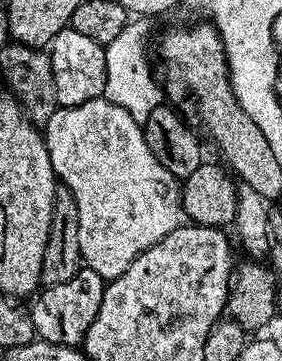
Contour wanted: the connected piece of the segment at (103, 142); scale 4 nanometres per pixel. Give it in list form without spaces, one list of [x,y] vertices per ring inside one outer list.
[[[99,96],[87,103],[59,107],[53,112],[48,123],[43,126],[43,136],[47,147],[47,155],[51,159],[53,176],[57,178],[60,184],[66,185],[71,191],[73,202],[76,203],[79,211],[79,251],[81,252],[84,268],[98,273],[106,283],[115,280],[119,275],[123,275],[123,271],[127,271],[127,267],[131,267],[131,263],[135,263],[135,259],[139,259],[139,255],[143,255],[143,251],[155,247],[155,243],[159,243],[159,239],[163,239],[171,231],[175,231],[182,225],[181,186],[178,178],[173,177],[171,171],[167,171],[167,167],[163,167],[163,163],[159,163],[159,159],[155,159],[155,155],[151,155],[151,147],[147,147],[145,142],[145,131],[142,122],[136,121],[130,113],[123,111],[123,107],[111,103],[104,96]]]

